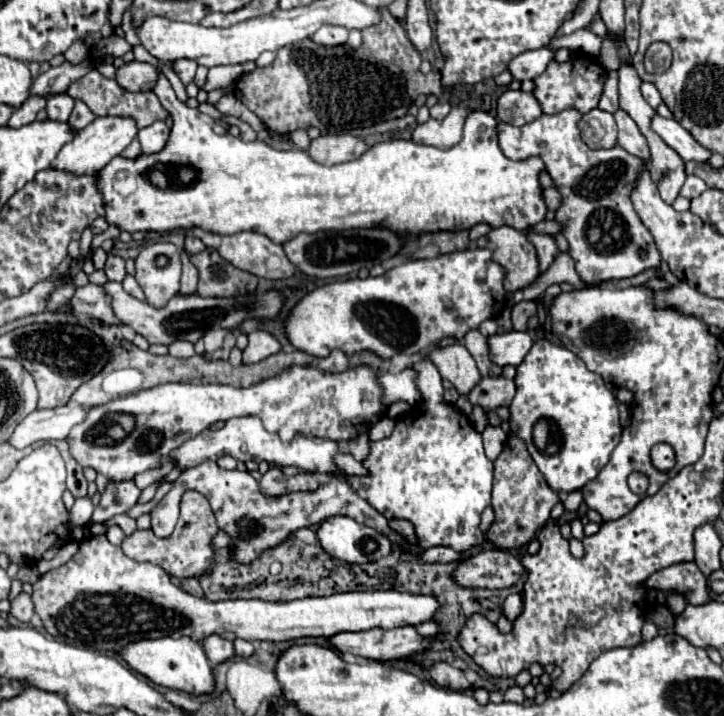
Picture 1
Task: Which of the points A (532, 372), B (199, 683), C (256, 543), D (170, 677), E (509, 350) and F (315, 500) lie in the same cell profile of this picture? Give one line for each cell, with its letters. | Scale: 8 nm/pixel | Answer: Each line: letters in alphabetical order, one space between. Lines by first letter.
A
B D
C F
E

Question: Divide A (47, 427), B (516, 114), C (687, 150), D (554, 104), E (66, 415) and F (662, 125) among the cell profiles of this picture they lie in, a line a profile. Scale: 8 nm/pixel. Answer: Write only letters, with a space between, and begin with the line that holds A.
A E
B
C F
D

